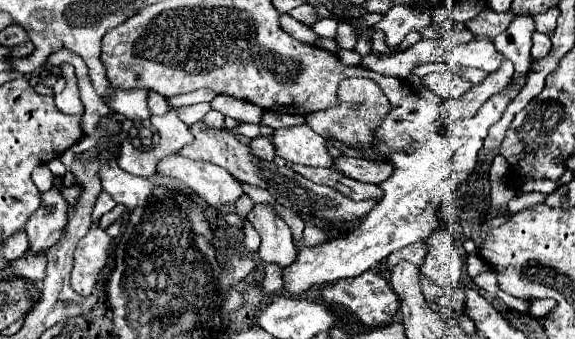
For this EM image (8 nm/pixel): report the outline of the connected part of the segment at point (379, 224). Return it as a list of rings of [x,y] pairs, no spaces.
[[[533,58],[529,70],[523,76],[513,78],[509,82],[509,86],[505,86],[501,92],[493,94],[493,98],[489,98],[477,110],[475,116],[457,120],[449,128],[447,134],[435,136],[433,140],[429,140],[421,148],[417,148],[417,152],[413,152],[413,154],[391,152],[393,164],[397,166],[397,170],[393,172],[393,176],[389,180],[381,182],[381,186],[379,186],[385,192],[383,200],[367,214],[367,218],[363,220],[363,224],[355,232],[351,232],[343,238],[329,240],[317,248],[301,248],[297,260],[291,266],[287,266],[283,272],[285,288],[293,294],[303,294],[305,290],[309,290],[313,286],[329,284],[339,278],[359,276],[365,270],[377,266],[391,252],[405,248],[413,242],[421,242],[421,240],[429,238],[431,234],[435,234],[439,230],[439,226],[443,224],[437,216],[437,206],[439,206],[441,198],[447,192],[453,192],[459,182],[467,180],[467,176],[475,168],[479,148],[483,146],[483,140],[485,140],[489,128],[501,120],[509,102],[527,84],[527,76],[533,72],[535,62],[537,60]]]

